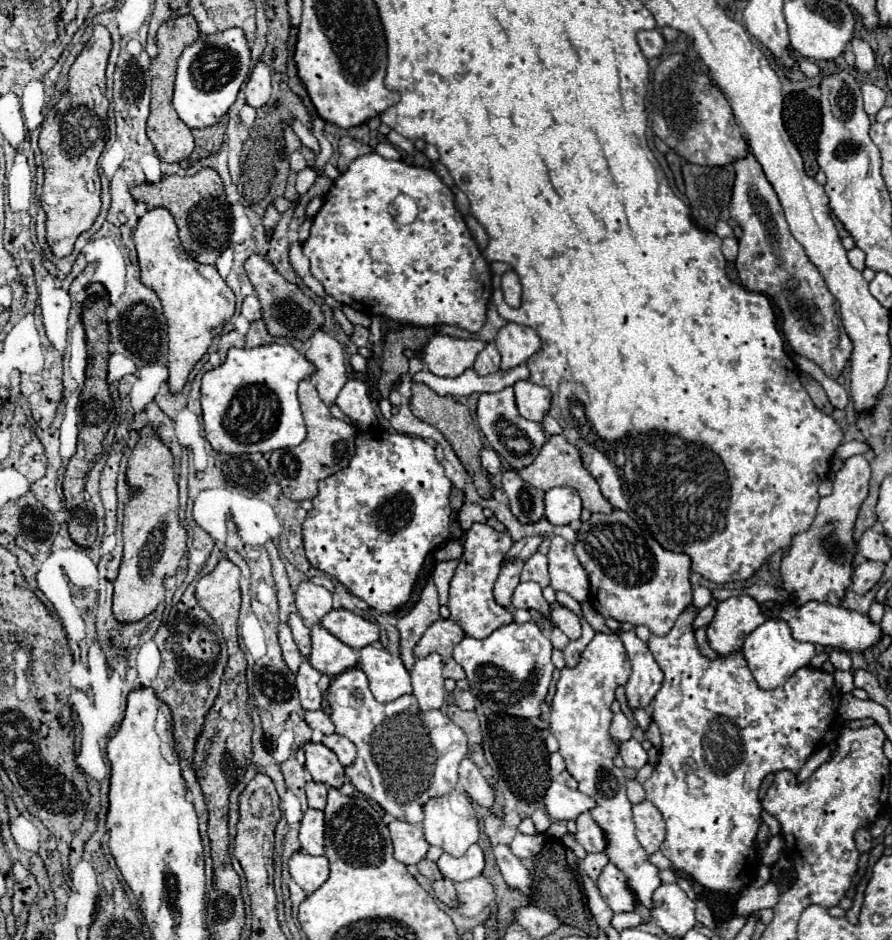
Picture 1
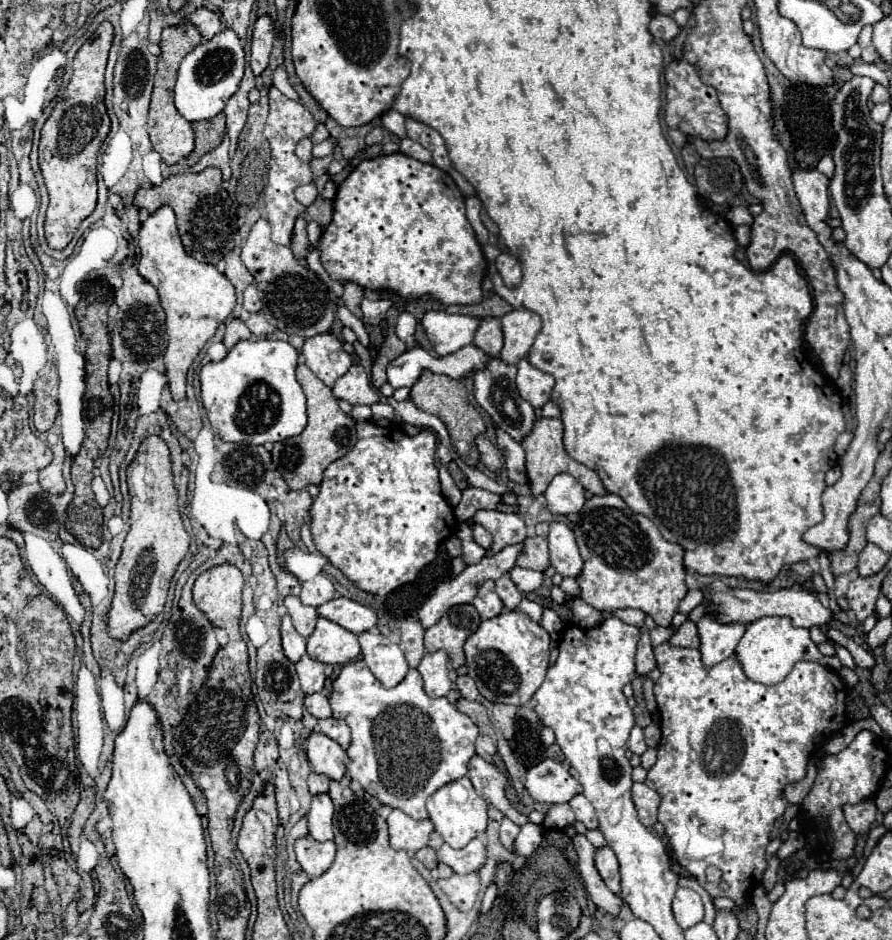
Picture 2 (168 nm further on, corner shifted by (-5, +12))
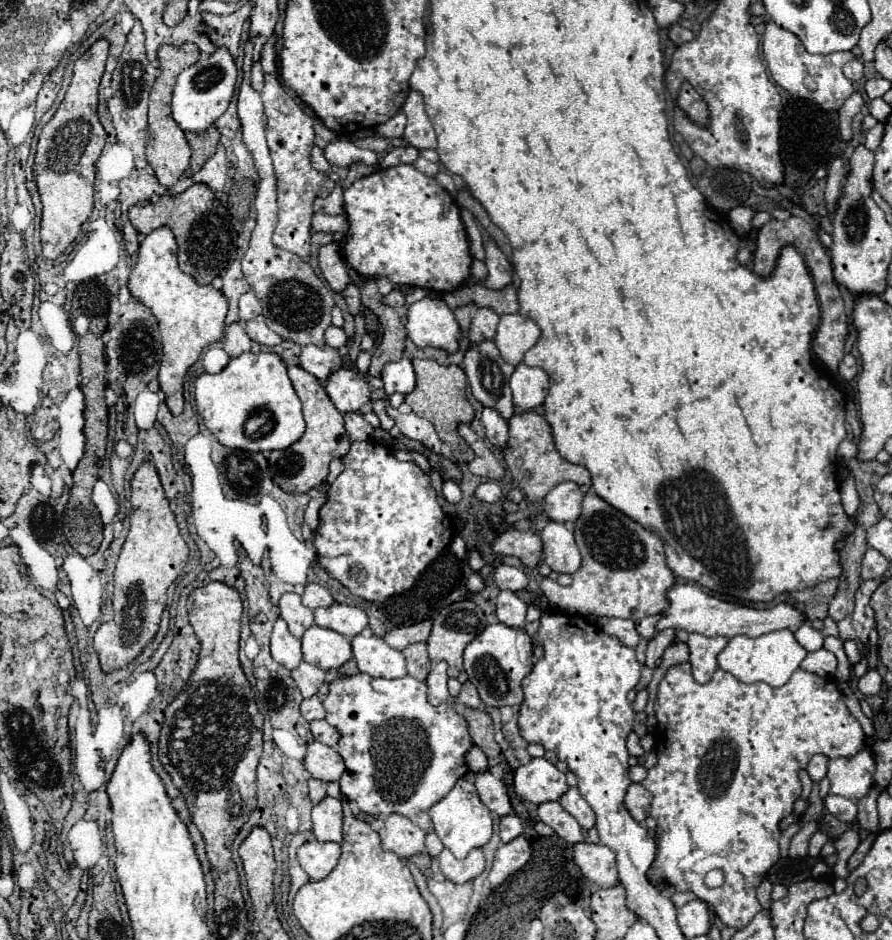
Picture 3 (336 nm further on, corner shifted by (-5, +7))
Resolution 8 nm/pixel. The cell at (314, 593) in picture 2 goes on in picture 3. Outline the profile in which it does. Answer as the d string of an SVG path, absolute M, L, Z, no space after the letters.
M307 584L305 592L303 592L303 604L307 608L313 608L313 610L321 608L321 606L331 606L333 604L333 596L321 584Z

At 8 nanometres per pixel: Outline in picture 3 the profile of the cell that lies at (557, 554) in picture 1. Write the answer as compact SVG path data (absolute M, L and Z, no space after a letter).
M547 522L541 530L543 562L557 574L575 574L581 568L581 554L575 546L573 532L559 522Z

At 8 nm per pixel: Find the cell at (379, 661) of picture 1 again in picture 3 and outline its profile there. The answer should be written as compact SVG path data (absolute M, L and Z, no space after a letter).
M355 636L351 640L353 656L357 660L357 668L373 678L395 680L407 674L405 656L401 650L391 648L385 640L377 636Z

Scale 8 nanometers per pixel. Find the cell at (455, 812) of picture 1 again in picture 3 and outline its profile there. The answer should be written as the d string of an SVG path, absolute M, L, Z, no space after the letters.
M463 776L443 800L439 800L435 806L429 808L429 816L435 824L437 836L441 838L445 848L449 848L453 852L453 856L457 856L457 858L465 858L469 854L469 850L481 848L483 844L487 844L489 838L492 837L493 822L502 818L491 812L489 808L485 808L485 804L481 804L477 790L475 790L471 778L467 778L467 776Z

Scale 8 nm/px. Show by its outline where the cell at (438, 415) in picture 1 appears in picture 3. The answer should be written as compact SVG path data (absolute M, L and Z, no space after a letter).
M419 358L413 360L413 366L415 366L415 374L417 374L417 386L411 394L405 396L405 402L413 408L413 412L417 416L433 422L441 440L453 448L457 458L459 458L459 454L471 456L469 446L457 434L459 424L471 424L471 420L475 418L475 410L469 404L467 394L465 394L465 388L467 388L465 372L459 366L441 366L435 360L419 360Z

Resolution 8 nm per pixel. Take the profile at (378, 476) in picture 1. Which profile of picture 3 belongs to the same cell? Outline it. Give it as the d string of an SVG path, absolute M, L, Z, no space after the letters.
M363 440L363 442L353 442L351 444L351 450L347 452L347 456L343 458L343 472L339 474L339 478L329 486L327 490L327 502L321 506L319 510L319 526L315 530L315 536L313 536L313 544L317 548L317 560L321 564L321 568L333 576L335 580L339 580L343 586L347 586L351 590L351 594L359 596L359 598L365 598L365 600L371 600L371 602L383 602L387 600L389 596L393 594L401 594L401 592L407 592L413 582L417 580L417 576L443 552L443 548L453 540L453 530L451 530L451 519L446 515L439 502L437 502L437 494L431 486L431 478L429 474L425 474L415 462L399 462L393 452L377 442L369 442L369 440Z

